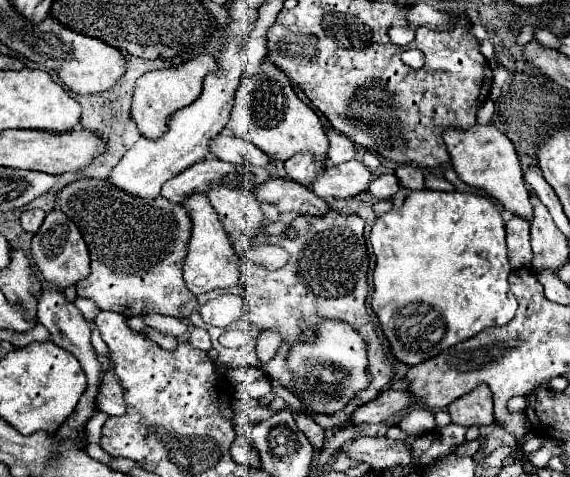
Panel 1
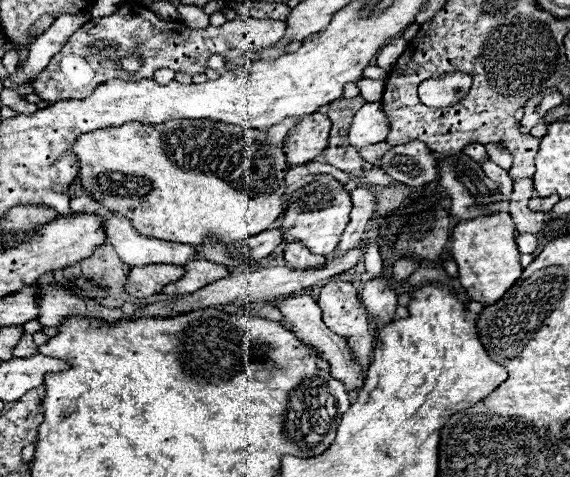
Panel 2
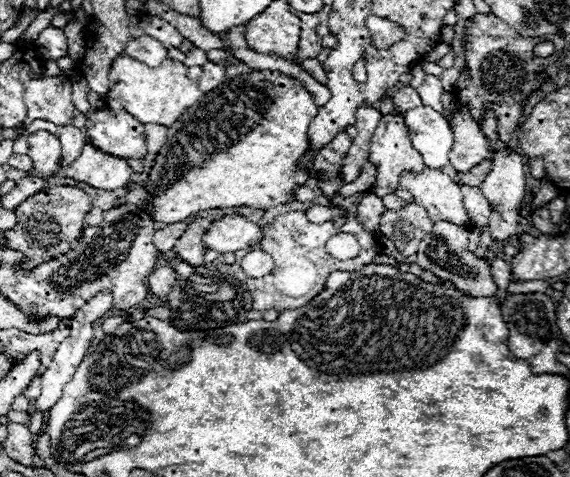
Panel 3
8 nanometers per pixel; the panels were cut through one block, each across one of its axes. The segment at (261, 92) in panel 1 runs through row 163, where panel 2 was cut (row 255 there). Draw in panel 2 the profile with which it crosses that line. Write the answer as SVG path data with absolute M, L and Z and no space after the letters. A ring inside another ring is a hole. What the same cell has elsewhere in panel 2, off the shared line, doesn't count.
M320 174L316 176L314 182L298 188L284 206L282 214L282 242L280 246L288 246L292 242L300 242L302 246L308 246L312 254L328 256L336 250L340 242L340 234L344 232L348 218L352 210L352 200L350 194L342 188L338 180L334 180L330 174Z

